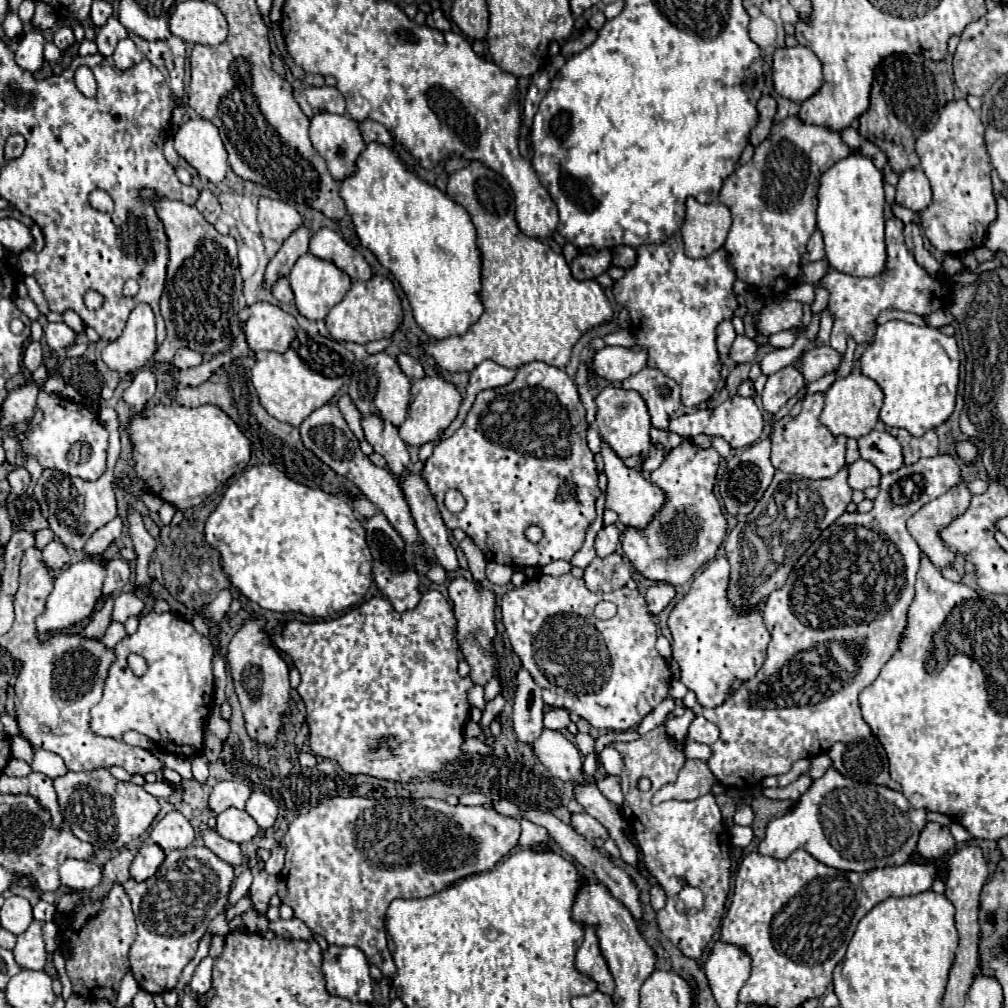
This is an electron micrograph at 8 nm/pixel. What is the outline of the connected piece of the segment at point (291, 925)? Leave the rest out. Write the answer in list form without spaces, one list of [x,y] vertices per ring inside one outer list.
[[[278,920],[270,922],[270,928],[276,936],[286,936],[290,940],[314,940],[314,932],[302,920]]]

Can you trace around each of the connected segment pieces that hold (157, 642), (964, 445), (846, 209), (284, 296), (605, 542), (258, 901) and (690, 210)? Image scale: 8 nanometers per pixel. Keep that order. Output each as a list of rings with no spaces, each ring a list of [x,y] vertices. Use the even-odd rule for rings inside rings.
[[[152,610],[140,616],[138,632],[134,636],[126,636],[114,650],[116,650],[116,662],[110,666],[108,680],[104,686],[104,696],[90,710],[90,730],[98,736],[110,736],[116,740],[122,740],[122,734],[128,730],[138,730],[150,736],[162,752],[172,752],[186,758],[198,754],[198,750],[204,744],[204,728],[214,692],[214,678],[212,678],[214,648],[210,638],[196,632],[188,620],[182,620],[172,612],[156,614]],[[128,654],[140,654],[146,660],[148,670],[144,676],[132,674],[126,662]]]
[[[964,440],[964,442],[958,442],[956,446],[956,454],[966,460],[966,462],[972,462],[974,456],[976,456],[976,446],[970,442],[970,440]]]
[[[850,154],[824,172],[818,188],[816,222],[824,234],[826,258],[834,270],[850,276],[878,276],[884,270],[884,204],[882,174],[862,154]]]
[[[280,278],[280,282],[276,282],[272,286],[272,294],[276,300],[280,300],[282,304],[290,304],[294,300],[294,294],[292,294],[292,288],[290,288],[290,282],[288,278]]]
[[[612,524],[612,526],[604,526],[598,534],[596,534],[596,542],[594,542],[594,548],[596,548],[596,554],[600,558],[606,558],[610,554],[614,554],[618,550],[618,544],[620,544],[620,532],[618,528]]]
[[[264,870],[256,872],[254,882],[250,886],[250,898],[252,898],[256,910],[260,910],[260,912],[268,910],[268,900],[270,900],[270,896],[276,894],[276,884],[278,884],[278,876],[270,876]]]
[[[694,198],[686,200],[686,216],[680,226],[684,252],[690,258],[704,258],[722,248],[728,236],[732,216],[720,202],[700,204]]]

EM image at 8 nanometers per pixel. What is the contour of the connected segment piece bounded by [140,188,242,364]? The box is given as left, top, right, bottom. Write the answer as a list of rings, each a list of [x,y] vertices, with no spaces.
[[[142,188],[140,198],[154,202],[156,214],[168,236],[168,274],[166,290],[160,300],[160,312],[166,322],[166,340],[152,360],[156,364],[170,364],[174,352],[182,346],[206,356],[226,350],[232,344],[236,330],[240,330],[238,300],[242,296],[242,278],[238,272],[236,240],[218,234],[196,206],[188,206],[180,200],[166,200],[150,188]]]

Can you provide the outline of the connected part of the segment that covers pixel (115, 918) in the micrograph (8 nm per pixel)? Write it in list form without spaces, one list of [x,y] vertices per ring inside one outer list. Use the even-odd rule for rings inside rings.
[[[114,884],[102,902],[78,904],[72,912],[70,926],[62,932],[62,938],[66,938],[66,948],[70,950],[66,958],[66,974],[74,984],[74,992],[84,998],[106,998],[114,1002],[118,996],[114,994],[114,980],[118,990],[122,976],[130,968],[128,950],[136,938],[132,904],[124,886]]]

